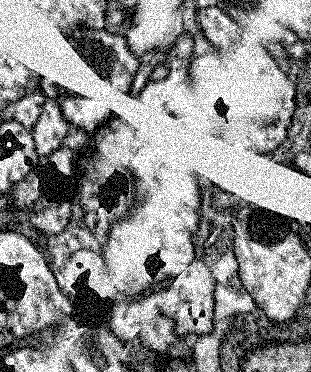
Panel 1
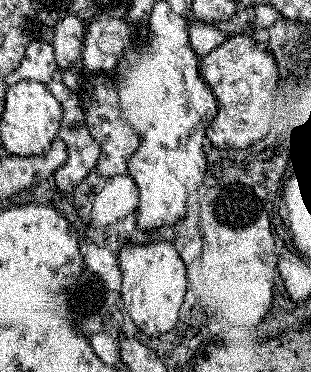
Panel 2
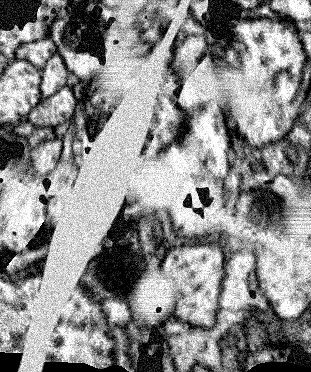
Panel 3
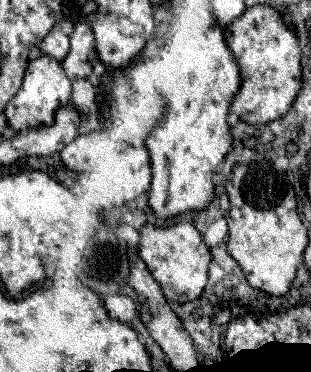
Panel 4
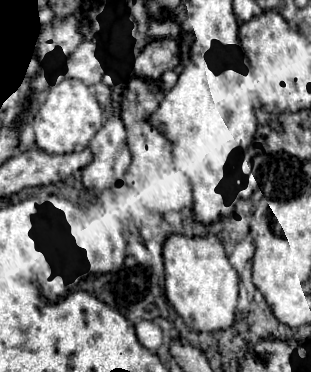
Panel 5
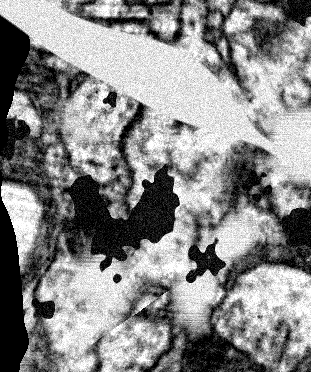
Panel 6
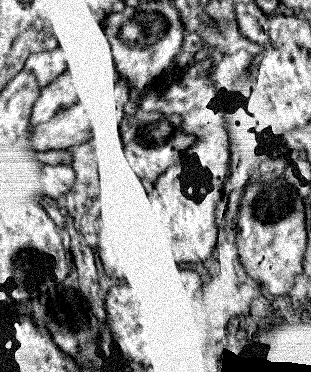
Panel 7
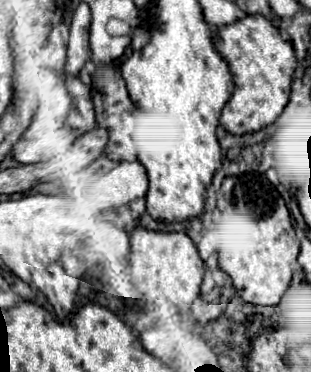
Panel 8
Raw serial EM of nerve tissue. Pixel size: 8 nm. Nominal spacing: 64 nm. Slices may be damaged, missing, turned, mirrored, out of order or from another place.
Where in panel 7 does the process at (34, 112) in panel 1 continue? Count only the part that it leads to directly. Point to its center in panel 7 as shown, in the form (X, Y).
(49, 65)

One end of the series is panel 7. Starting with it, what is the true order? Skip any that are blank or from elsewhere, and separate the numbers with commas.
7, 3, 1, 6, 4, 8, 2, 5

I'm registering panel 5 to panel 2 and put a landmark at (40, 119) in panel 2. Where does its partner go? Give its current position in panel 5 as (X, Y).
(77, 120)

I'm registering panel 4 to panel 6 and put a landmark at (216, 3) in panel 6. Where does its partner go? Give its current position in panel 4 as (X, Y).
(166, 2)

